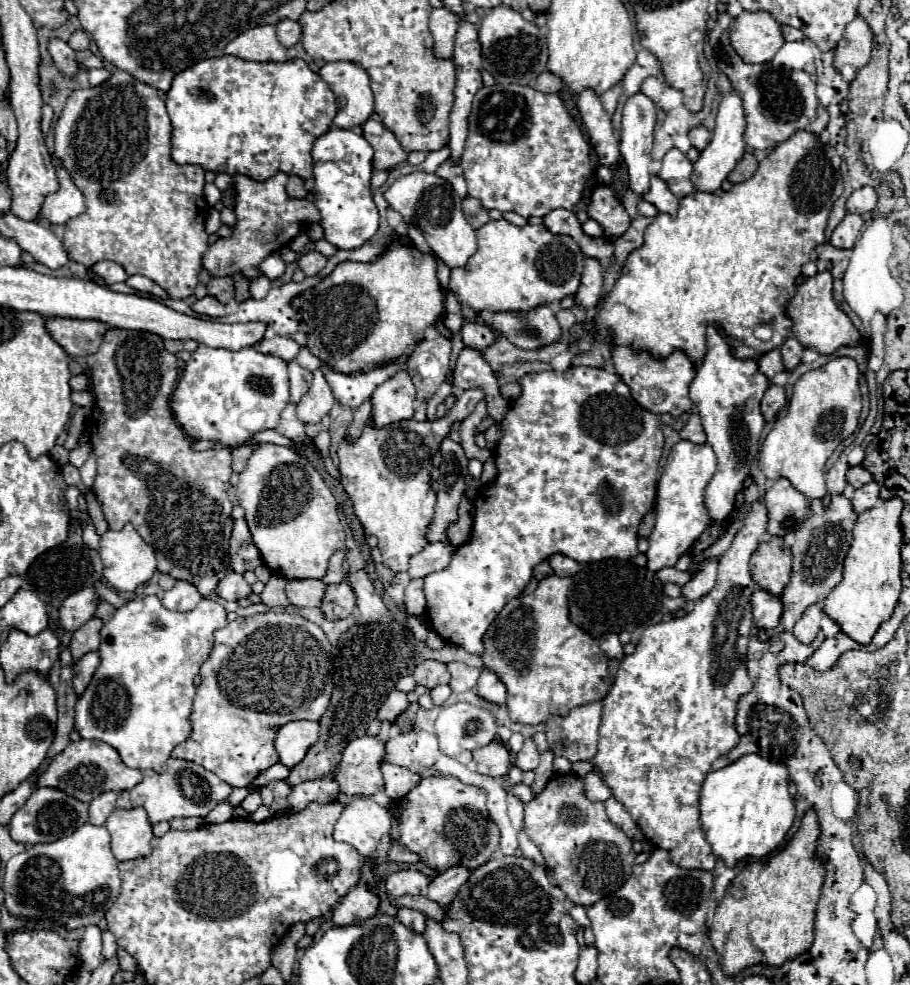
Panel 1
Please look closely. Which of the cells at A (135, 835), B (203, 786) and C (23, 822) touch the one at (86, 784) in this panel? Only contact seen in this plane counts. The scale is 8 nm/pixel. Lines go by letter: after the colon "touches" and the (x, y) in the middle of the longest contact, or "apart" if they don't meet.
A: apart
B: touches (138, 783)
C: touches (64, 792)

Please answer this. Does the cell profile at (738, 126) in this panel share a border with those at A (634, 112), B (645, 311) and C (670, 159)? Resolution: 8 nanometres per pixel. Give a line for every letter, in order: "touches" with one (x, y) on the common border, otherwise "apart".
A: apart
B: touches (708, 191)
C: touches (690, 178)

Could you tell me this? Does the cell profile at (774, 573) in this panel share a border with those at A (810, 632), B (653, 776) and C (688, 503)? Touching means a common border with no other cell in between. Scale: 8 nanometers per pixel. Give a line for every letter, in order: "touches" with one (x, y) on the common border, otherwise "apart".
A: apart
B: touches (749, 561)
C: apart

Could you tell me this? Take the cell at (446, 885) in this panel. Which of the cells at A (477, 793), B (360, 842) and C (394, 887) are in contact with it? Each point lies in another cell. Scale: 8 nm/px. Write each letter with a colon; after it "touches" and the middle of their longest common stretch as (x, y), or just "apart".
A: touches (458, 865)
B: apart
C: touches (427, 886)

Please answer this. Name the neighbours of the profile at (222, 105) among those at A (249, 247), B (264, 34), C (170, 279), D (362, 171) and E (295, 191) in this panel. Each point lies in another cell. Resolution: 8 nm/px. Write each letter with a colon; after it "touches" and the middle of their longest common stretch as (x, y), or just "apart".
A: touches (264, 179)
B: touches (253, 61)
C: touches (170, 140)
D: touches (312, 149)
E: touches (298, 175)

